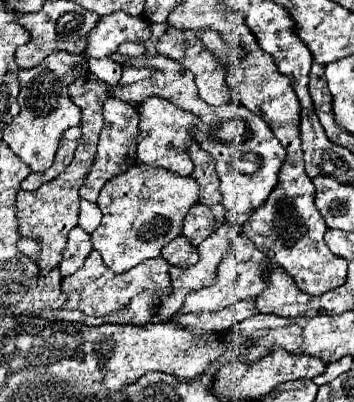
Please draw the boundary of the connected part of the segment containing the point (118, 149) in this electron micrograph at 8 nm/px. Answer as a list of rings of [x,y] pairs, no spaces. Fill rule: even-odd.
[[[109,97],[103,105],[103,117],[105,117],[105,127],[101,131],[101,143],[97,149],[97,157],[93,163],[93,169],[89,173],[89,177],[85,179],[83,187],[79,189],[81,197],[87,201],[97,201],[97,195],[101,191],[101,187],[115,175],[119,175],[121,171],[127,171],[127,167],[131,167],[135,163],[135,141],[137,141],[137,123],[139,123],[139,115],[135,111],[133,105],[123,103],[117,97]]]

